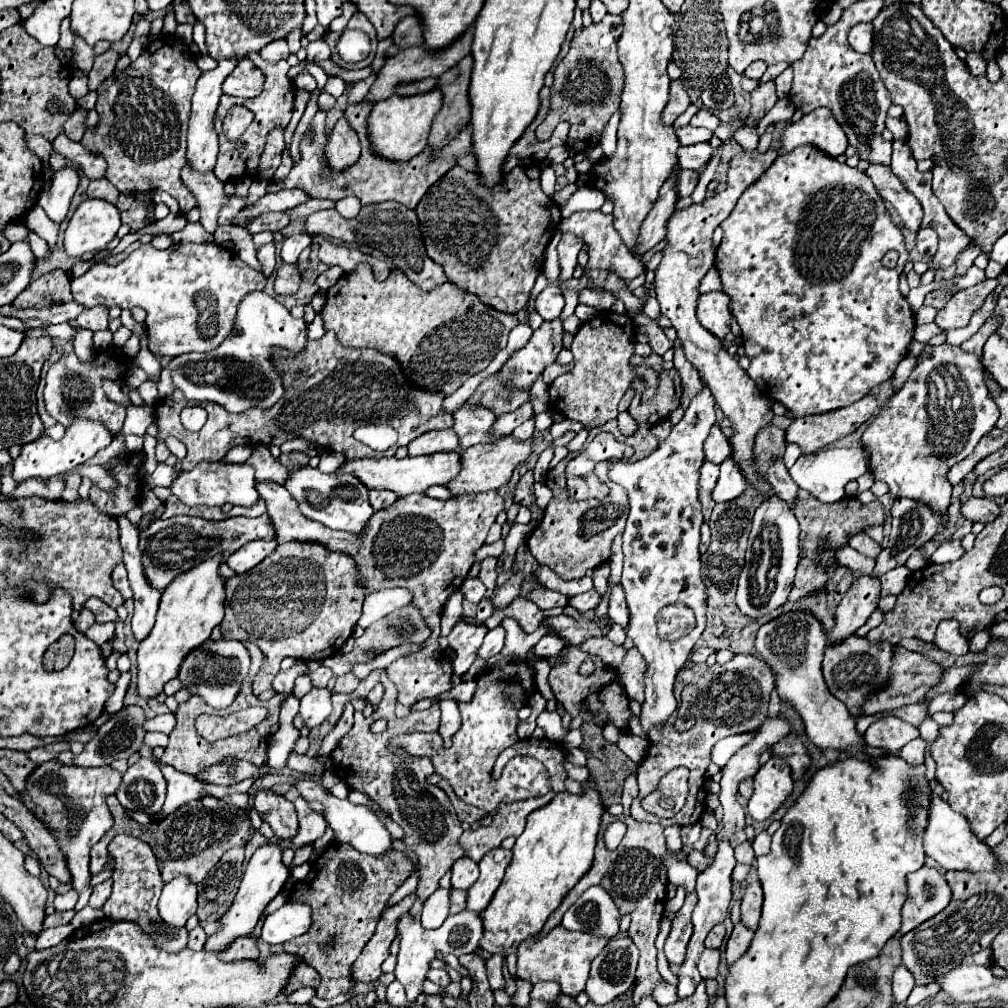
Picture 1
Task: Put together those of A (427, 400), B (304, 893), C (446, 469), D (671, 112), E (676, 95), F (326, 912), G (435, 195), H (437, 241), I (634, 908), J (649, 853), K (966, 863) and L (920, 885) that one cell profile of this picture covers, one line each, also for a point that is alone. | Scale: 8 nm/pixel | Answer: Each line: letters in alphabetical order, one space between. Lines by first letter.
A
B F
C
D E
G H
I J
K
L

